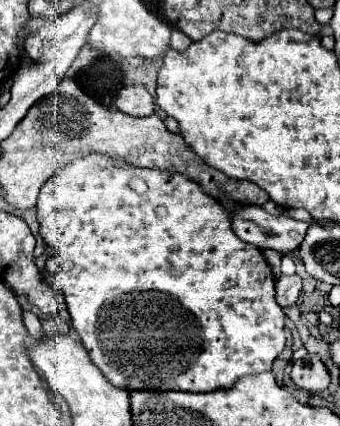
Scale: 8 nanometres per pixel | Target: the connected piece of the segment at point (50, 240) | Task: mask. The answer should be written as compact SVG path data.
M93 153L55 171L55 175L41 187L37 201L37 221L41 225L41 235L45 243L55 251L59 269L53 277L53 287L63 293L67 309L73 317L73 327L79 333L85 349L89 351L91 361L101 369L101 373L117 387L129 389L157 389L157 391L191 391L207 393L225 389L235 379L249 373L269 371L275 357L285 347L283 307L275 301L275 275L267 265L263 251L251 243L241 241L231 229L229 211L209 197L201 185L187 179L185 175L161 171L161 169L143 169L129 165L123 159L113 159L103 153Z

